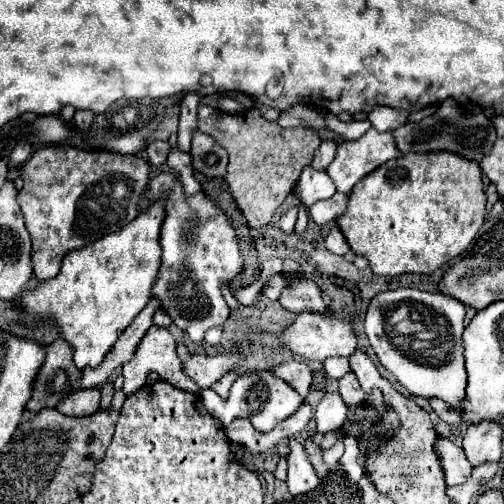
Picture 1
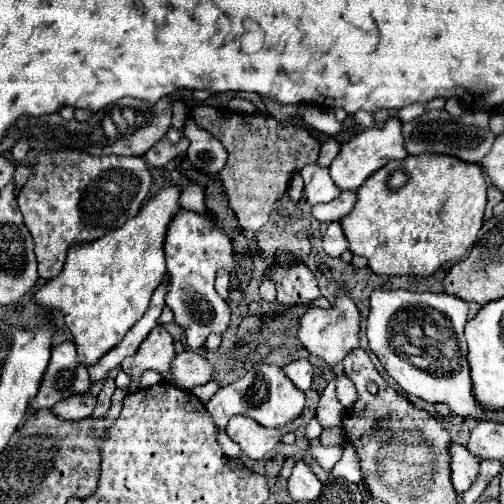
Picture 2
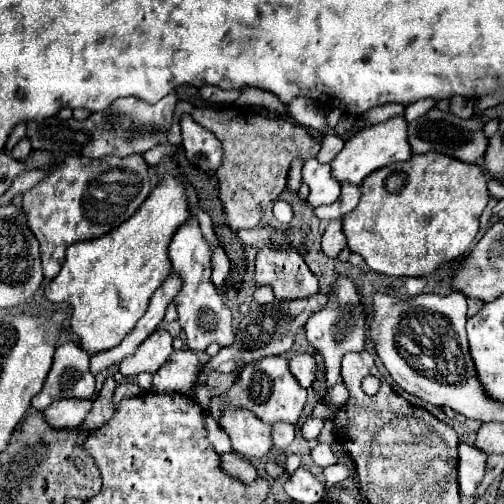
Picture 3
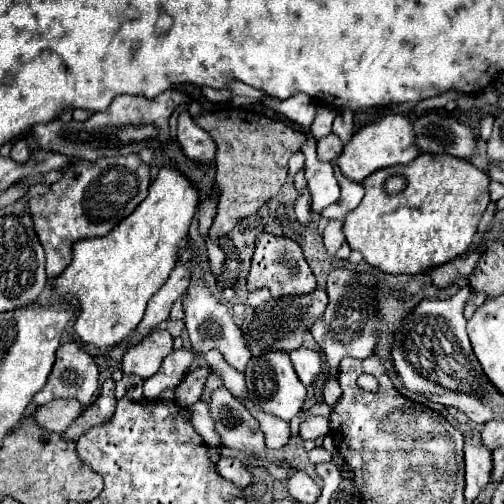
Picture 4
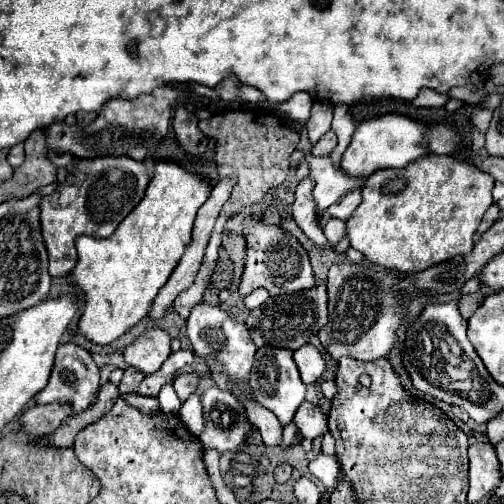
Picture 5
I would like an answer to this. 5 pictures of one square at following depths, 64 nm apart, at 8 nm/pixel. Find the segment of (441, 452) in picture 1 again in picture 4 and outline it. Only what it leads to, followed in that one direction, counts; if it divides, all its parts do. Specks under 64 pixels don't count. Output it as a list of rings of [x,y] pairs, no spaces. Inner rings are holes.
[[[484,444],[464,446],[464,496],[468,502],[476,500],[480,490],[490,482],[492,472],[492,452]]]

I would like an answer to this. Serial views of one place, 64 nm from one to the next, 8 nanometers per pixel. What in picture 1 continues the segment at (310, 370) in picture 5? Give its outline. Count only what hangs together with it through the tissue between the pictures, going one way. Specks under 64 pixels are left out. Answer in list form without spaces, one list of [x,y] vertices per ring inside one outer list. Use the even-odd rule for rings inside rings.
[[[290,360],[290,362],[284,362],[276,368],[272,368],[272,374],[282,378],[284,382],[292,384],[292,388],[304,398],[310,390],[310,382],[312,382],[312,372],[310,368],[306,366],[306,362],[302,360]]]

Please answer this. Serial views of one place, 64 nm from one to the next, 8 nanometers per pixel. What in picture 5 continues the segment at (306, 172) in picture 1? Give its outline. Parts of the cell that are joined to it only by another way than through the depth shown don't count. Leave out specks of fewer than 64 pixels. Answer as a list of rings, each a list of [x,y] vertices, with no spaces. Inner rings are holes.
[[[306,123],[300,124],[299,132],[298,148],[304,150],[308,164],[310,164],[310,178],[314,180],[312,194],[314,194],[314,202],[316,202],[316,212],[324,212],[332,202],[340,200],[340,196],[344,196],[344,192],[350,192],[352,188],[364,186],[362,178],[352,178],[352,176],[346,176],[346,172],[336,170],[332,166],[330,156],[316,158],[312,155]]]

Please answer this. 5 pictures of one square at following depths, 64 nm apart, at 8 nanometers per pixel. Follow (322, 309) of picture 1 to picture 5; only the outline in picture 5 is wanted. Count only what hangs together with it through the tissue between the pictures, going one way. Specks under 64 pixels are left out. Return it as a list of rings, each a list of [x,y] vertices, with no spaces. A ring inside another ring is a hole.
[[[256,220],[246,230],[246,244],[248,244],[246,268],[244,268],[242,282],[240,282],[242,296],[248,296],[256,288],[266,288],[270,292],[270,296],[282,296],[282,294],[294,294],[300,290],[310,290],[316,286],[306,250],[294,236],[290,236],[282,228],[268,226],[268,224]]]

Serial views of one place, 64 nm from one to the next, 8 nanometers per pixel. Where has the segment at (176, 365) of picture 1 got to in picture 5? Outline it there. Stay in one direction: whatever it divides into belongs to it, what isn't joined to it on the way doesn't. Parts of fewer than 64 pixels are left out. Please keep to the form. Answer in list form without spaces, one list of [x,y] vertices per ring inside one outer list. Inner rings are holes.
[[[154,328],[142,334],[134,344],[124,350],[126,366],[132,366],[144,374],[154,374],[170,354],[170,336],[166,330]]]

